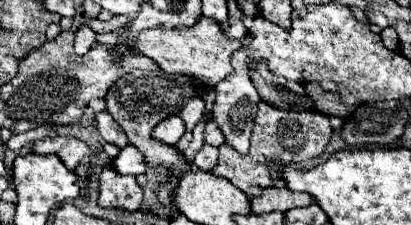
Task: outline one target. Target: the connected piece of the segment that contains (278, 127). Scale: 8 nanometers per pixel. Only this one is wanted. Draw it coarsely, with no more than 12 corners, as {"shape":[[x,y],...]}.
{"shape":[[257,109],[251,151],[221,145],[215,175],[247,197],[271,161],[317,157],[333,133],[317,111]]}

